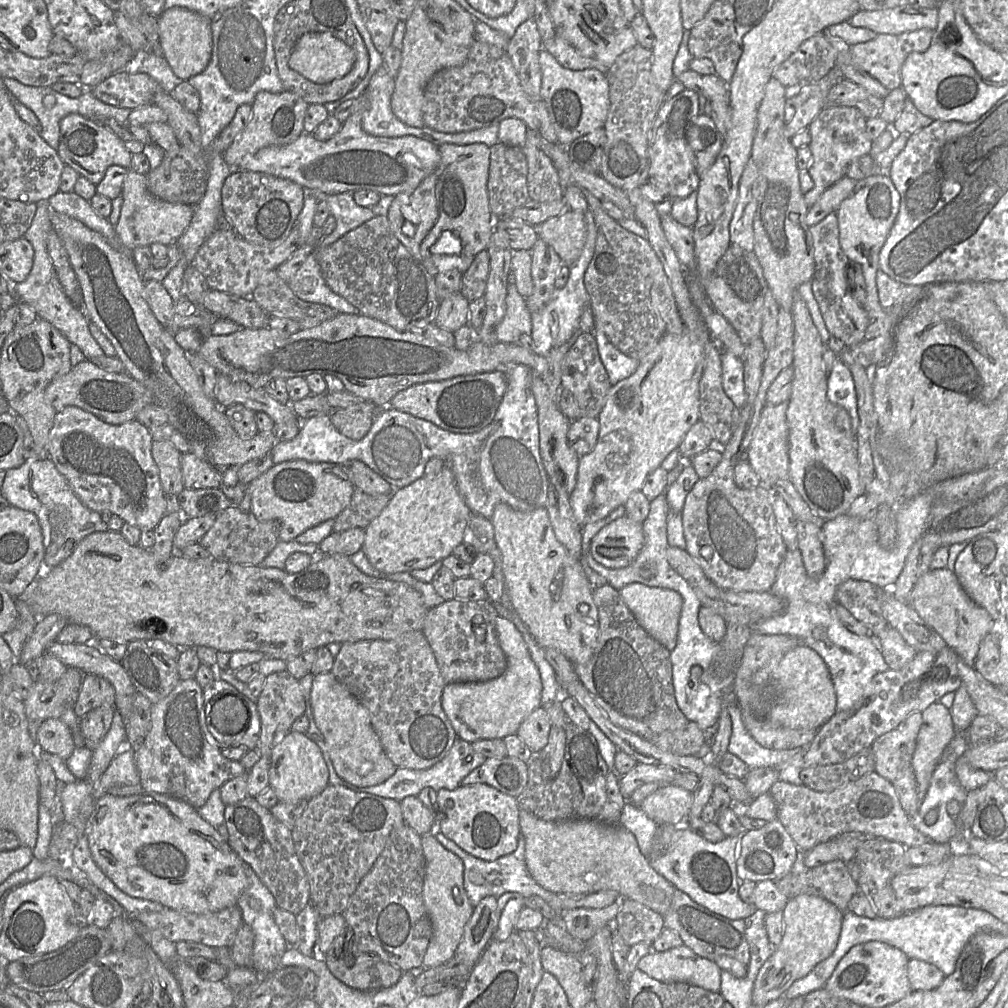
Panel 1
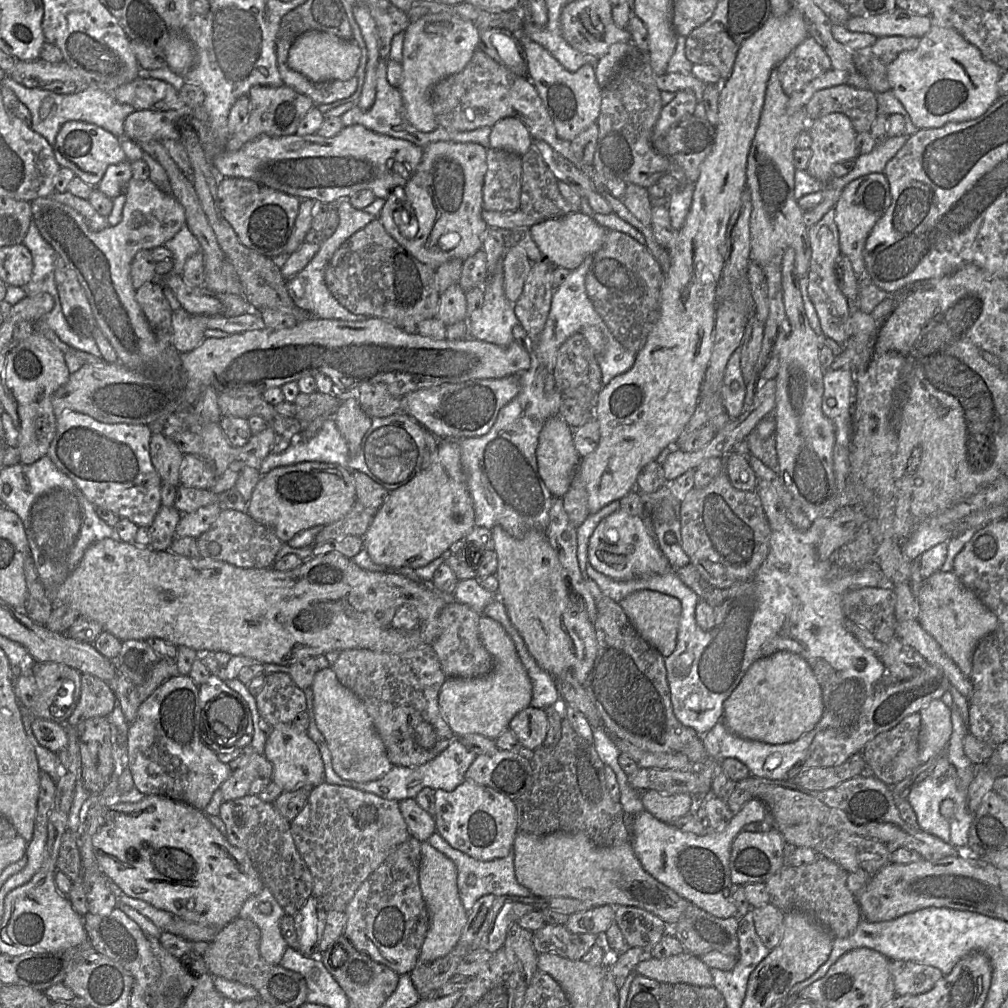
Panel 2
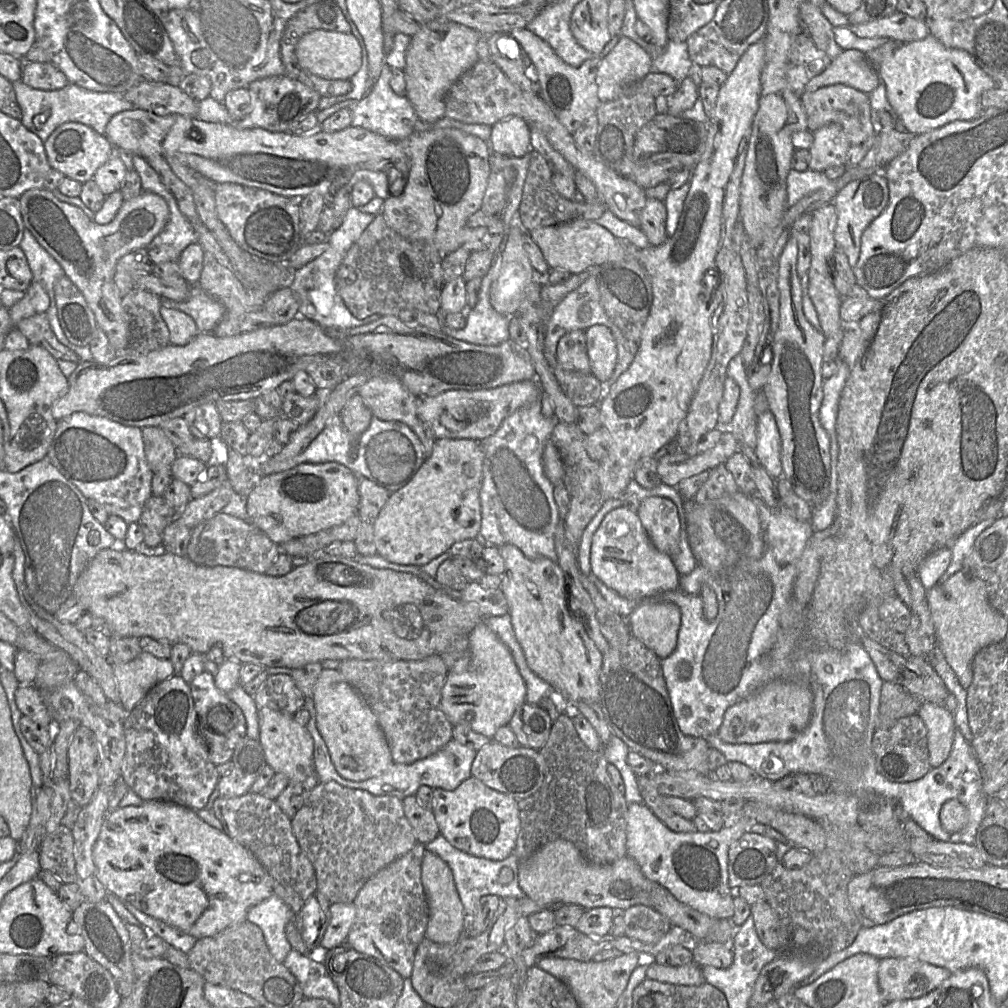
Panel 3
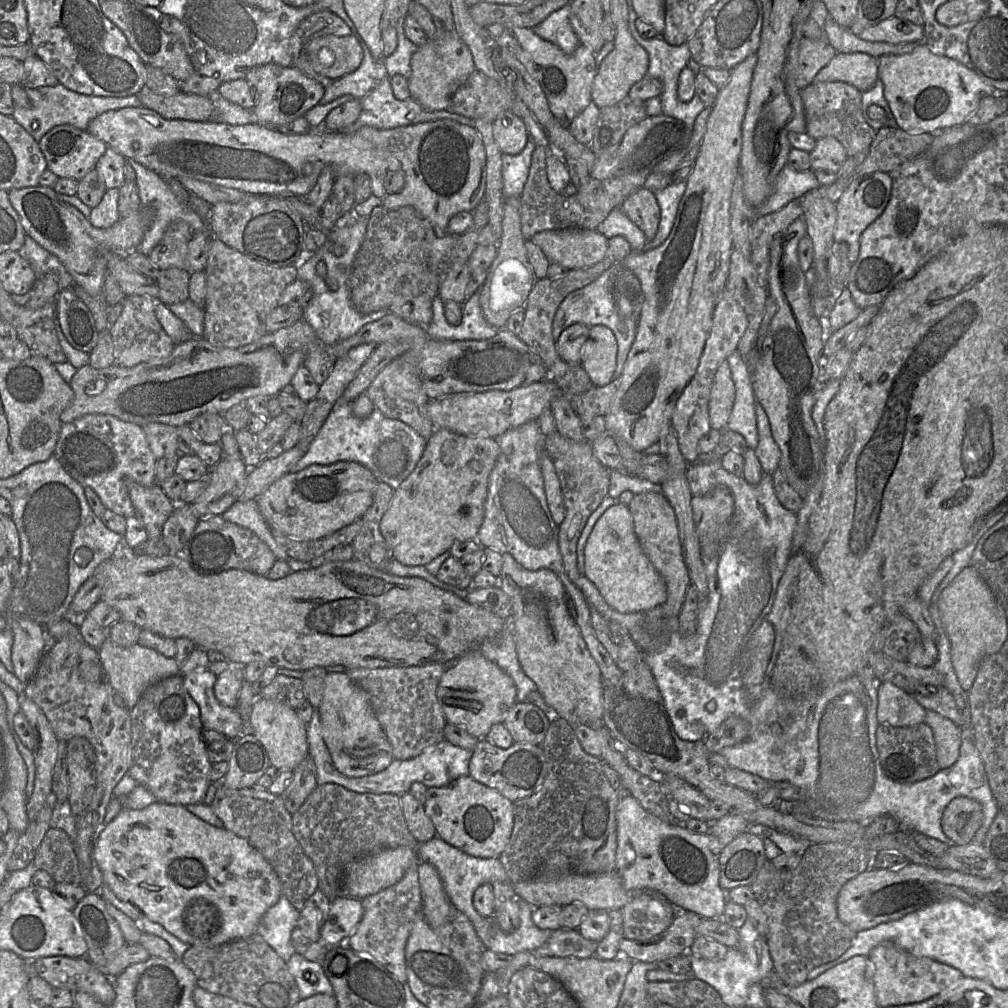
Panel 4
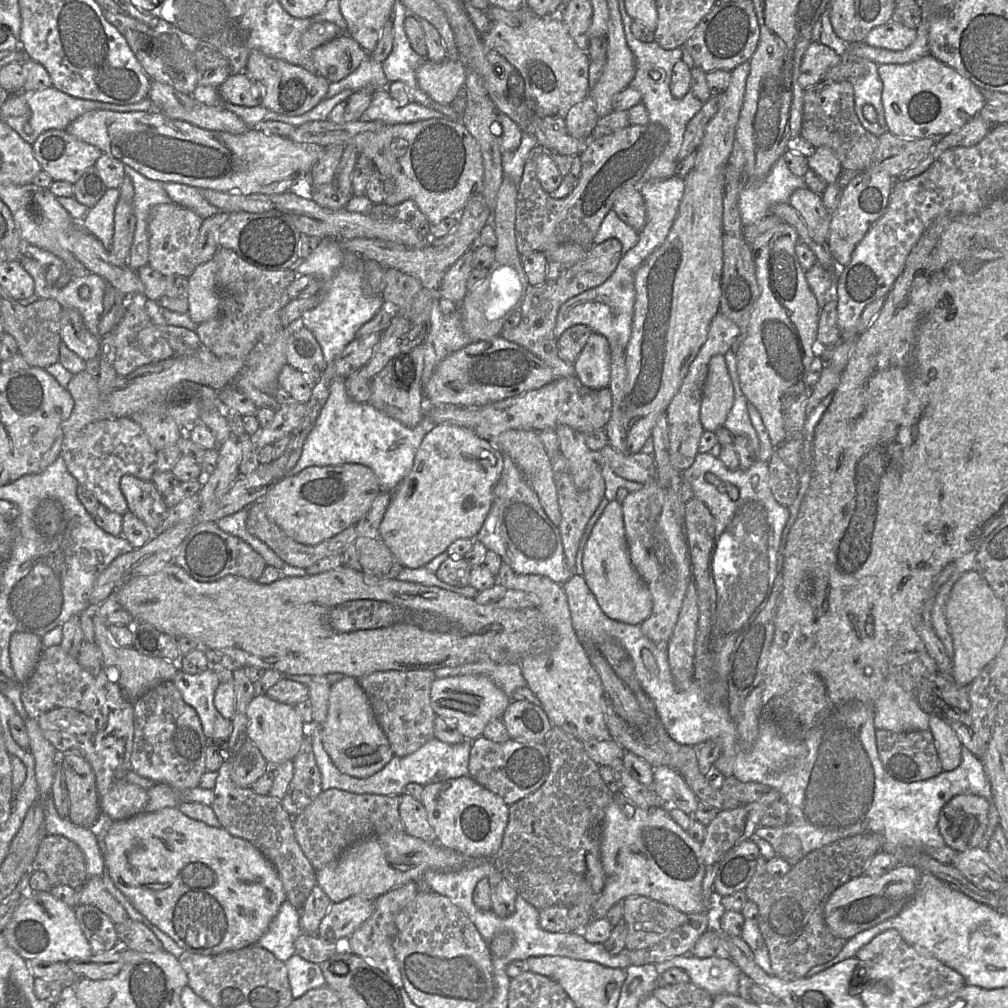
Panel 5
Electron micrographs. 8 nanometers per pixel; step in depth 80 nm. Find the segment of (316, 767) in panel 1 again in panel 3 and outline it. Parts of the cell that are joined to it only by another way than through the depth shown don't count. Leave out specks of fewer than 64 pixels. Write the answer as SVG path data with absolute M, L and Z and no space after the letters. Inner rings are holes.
M269 708L258 710L259 741L263 747L267 764L276 773L284 774L290 782L305 780L314 771L314 742L307 728L299 724L293 715Z

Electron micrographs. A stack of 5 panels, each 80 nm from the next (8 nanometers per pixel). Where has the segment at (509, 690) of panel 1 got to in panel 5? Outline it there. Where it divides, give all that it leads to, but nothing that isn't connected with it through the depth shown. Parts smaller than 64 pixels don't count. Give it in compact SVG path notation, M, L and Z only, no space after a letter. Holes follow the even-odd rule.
M485 675L436 678L431 686L430 697L434 712L468 740L482 736L485 727L491 721L501 719L512 700Z

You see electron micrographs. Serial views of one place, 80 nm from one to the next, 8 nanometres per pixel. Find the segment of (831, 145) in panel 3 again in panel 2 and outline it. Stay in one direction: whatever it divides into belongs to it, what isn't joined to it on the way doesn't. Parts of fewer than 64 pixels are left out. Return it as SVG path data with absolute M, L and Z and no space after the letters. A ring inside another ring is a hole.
M835 112L808 123L811 138L811 157L806 171L818 181L827 184L833 175L835 164L854 159L857 133L851 120Z

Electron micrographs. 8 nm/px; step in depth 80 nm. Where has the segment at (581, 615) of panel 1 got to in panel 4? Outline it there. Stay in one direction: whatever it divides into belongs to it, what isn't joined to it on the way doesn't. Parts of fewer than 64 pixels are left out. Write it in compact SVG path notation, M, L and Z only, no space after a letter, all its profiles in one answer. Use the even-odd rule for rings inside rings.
M505 553L502 554L502 556L502 570L500 576L498 577L499 586L508 594L512 601L514 638L521 668L523 669L524 673L536 684L537 691L542 695L547 705L554 710L556 717L567 720L573 726L585 724L590 726L592 729L597 730L597 728L602 726L603 722L603 681L601 677L601 671L591 656L586 643L568 610L565 599L565 588L562 581L560 580L559 576L551 570L539 569L530 571L522 567L511 554Z

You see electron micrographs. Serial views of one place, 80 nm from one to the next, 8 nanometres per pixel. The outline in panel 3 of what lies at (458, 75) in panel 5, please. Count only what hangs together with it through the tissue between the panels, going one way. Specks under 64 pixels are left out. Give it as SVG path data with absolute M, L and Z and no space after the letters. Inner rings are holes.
M434 20L421 25L411 37L403 70L406 97L421 120L433 123L445 116L445 96L452 84L479 60L477 44L481 36L462 24Z

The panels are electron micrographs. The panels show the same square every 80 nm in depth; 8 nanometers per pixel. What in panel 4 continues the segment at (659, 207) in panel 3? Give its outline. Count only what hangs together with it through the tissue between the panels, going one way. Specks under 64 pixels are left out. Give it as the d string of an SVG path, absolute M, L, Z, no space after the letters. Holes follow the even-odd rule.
M641 187L626 197L620 208L644 233L648 242L655 237L660 222L660 208L654 193Z

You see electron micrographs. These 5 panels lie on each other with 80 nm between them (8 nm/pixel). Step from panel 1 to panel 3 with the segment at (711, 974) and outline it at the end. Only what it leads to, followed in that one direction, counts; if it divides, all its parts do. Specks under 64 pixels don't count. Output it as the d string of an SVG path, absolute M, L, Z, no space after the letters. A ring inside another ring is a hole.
M694 961L681 966L651 963L646 971L649 979L677 985L701 985L706 982L701 967Z

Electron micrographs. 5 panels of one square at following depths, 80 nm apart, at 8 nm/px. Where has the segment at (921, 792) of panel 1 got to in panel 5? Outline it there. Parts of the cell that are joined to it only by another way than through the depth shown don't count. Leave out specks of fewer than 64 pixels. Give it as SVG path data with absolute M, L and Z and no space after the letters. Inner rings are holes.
M929 715L929 730L933 736L943 771L957 768L961 762L962 744L955 731L934 715Z

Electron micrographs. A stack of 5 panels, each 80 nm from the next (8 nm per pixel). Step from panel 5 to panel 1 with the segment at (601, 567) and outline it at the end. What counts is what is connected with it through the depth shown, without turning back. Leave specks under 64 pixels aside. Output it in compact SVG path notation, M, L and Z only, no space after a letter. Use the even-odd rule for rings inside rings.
M623 516L604 526L592 538L590 553L604 567L619 569L632 564L643 545L642 524Z

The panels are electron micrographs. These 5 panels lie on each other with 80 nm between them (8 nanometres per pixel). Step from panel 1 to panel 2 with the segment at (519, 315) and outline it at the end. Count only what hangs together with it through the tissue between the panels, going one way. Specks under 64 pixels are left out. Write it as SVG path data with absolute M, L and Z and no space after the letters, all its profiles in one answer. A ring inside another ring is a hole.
M502 261L497 264L496 268L489 275L483 287L484 303L480 310L475 311L467 316L467 338L482 340L497 346L506 346L514 342L512 329L519 324L515 315L515 303L509 301L503 289L503 265Z

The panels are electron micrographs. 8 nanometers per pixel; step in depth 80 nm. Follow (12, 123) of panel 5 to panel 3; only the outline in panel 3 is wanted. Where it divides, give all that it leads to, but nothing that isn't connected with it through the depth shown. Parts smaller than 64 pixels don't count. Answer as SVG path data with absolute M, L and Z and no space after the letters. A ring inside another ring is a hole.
M21 80L12 82L12 85L22 111L22 124L43 142L49 138L58 126L66 122L82 123L99 134L105 135L106 126L115 114L138 109L133 103L126 100L123 94L94 92L71 83L59 90L35 89L24 84ZM45 112L49 113L48 117L46 119L40 118Z

